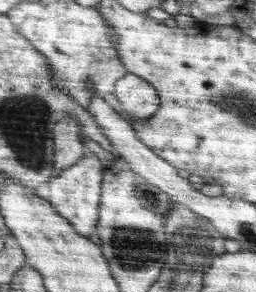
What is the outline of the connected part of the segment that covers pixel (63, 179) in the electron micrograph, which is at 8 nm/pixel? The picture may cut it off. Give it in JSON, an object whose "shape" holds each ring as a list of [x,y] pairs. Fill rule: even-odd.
{"shape":[[[94,154],[85,155],[59,175],[53,176],[46,189],[47,200],[81,235],[91,235],[99,221],[100,190],[103,186],[104,167]]]}

